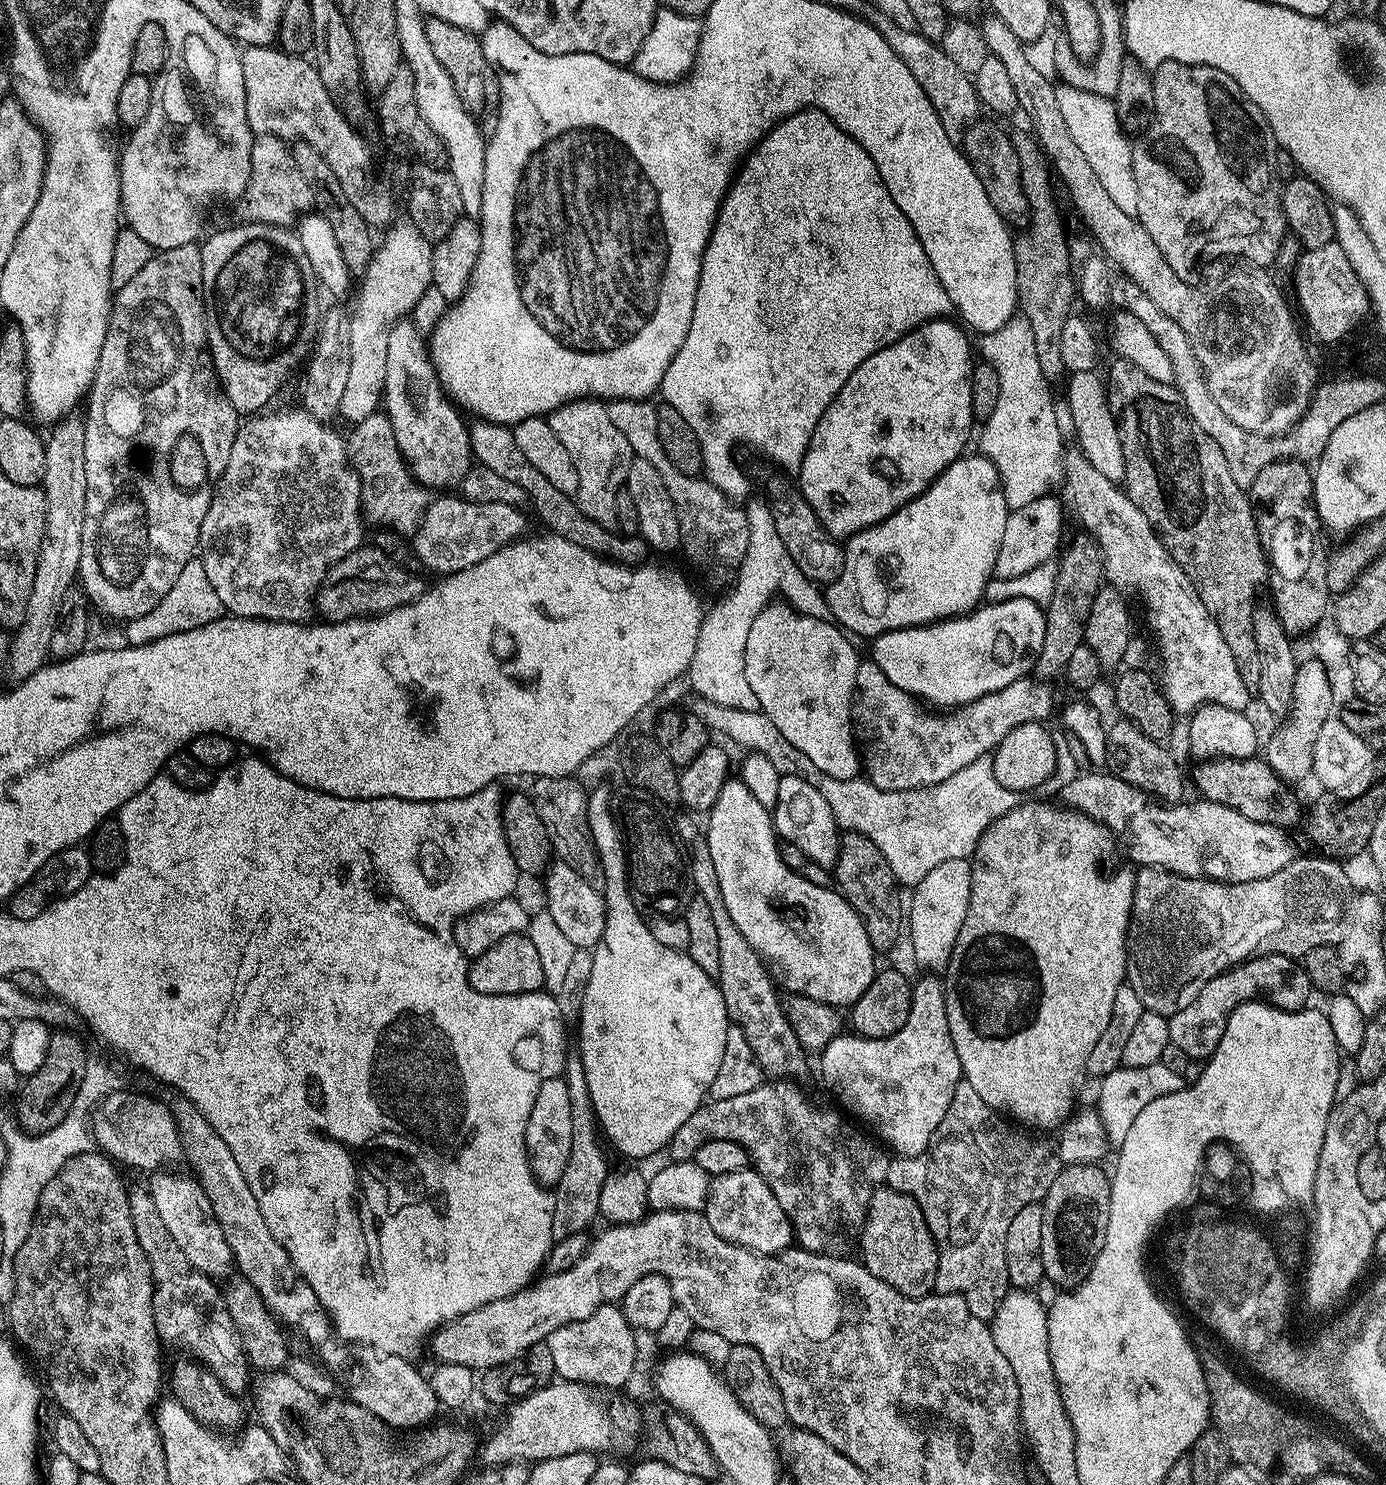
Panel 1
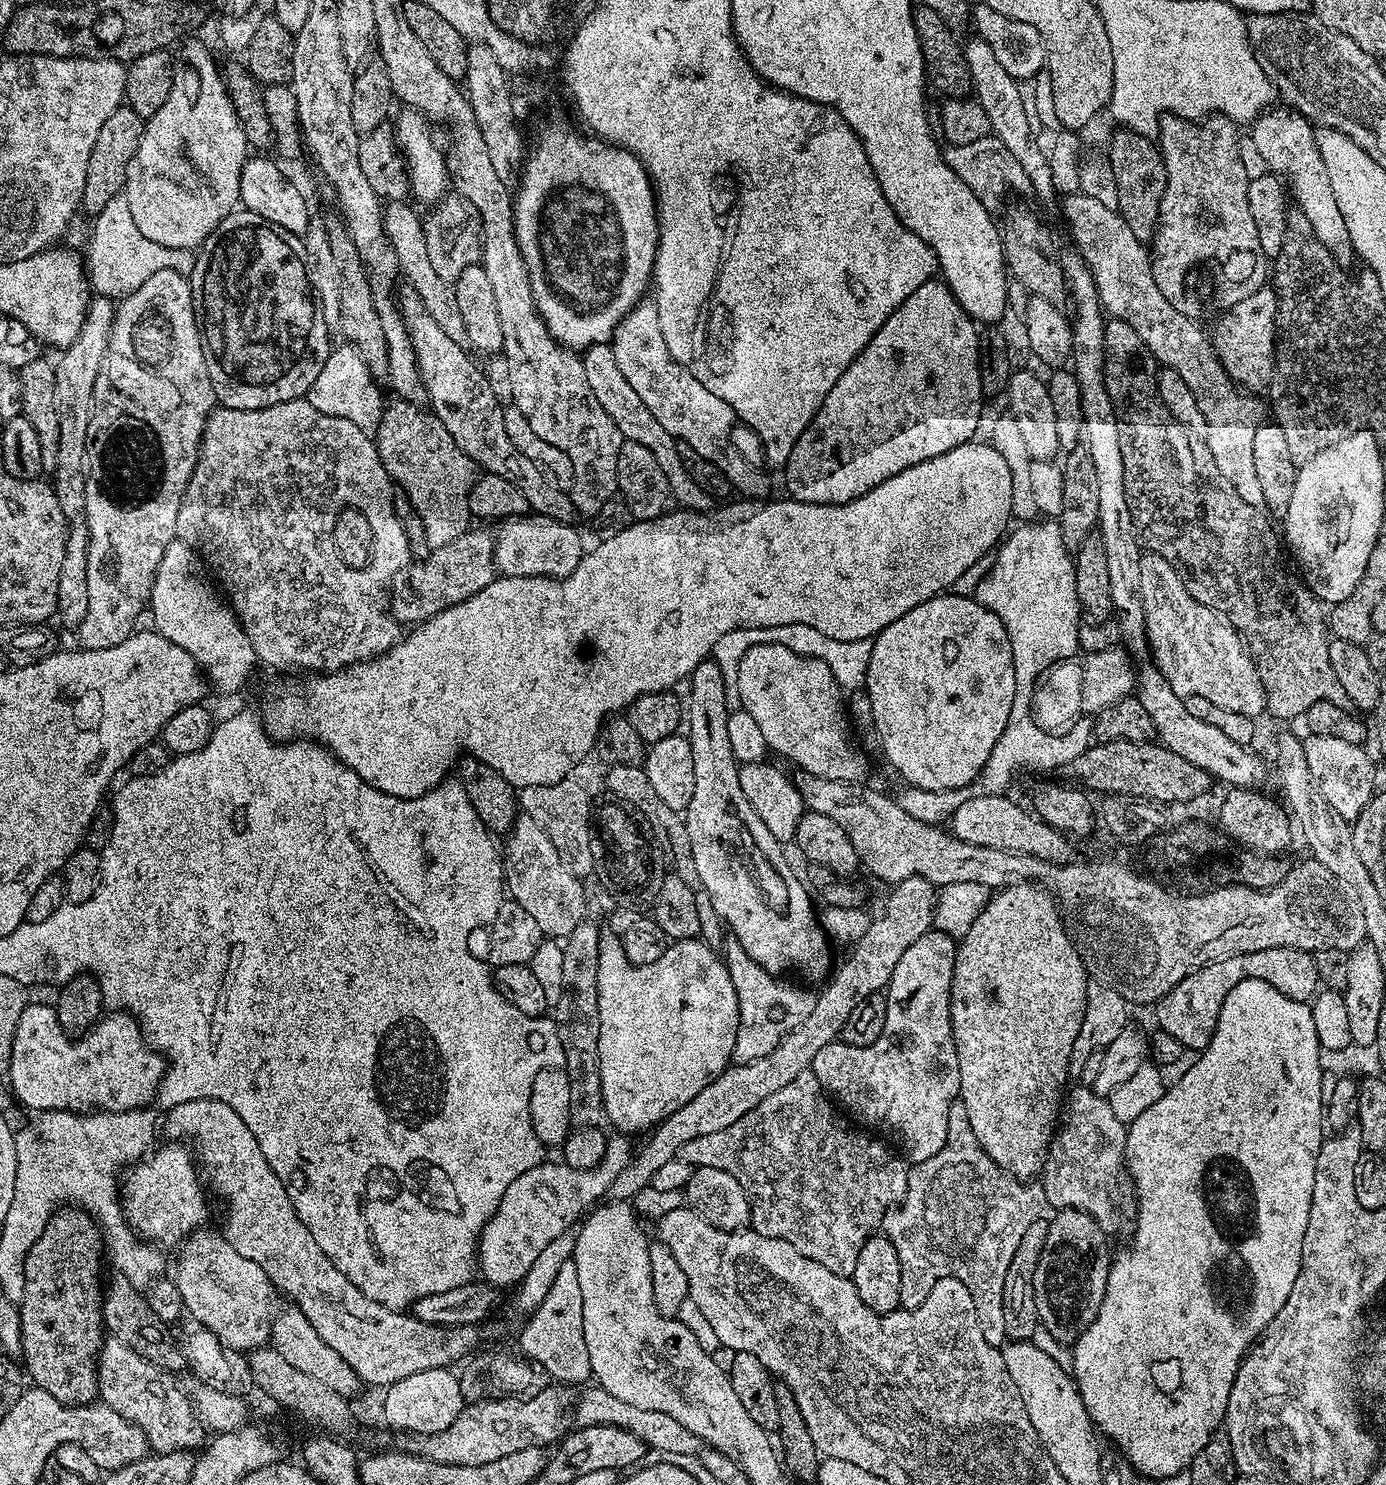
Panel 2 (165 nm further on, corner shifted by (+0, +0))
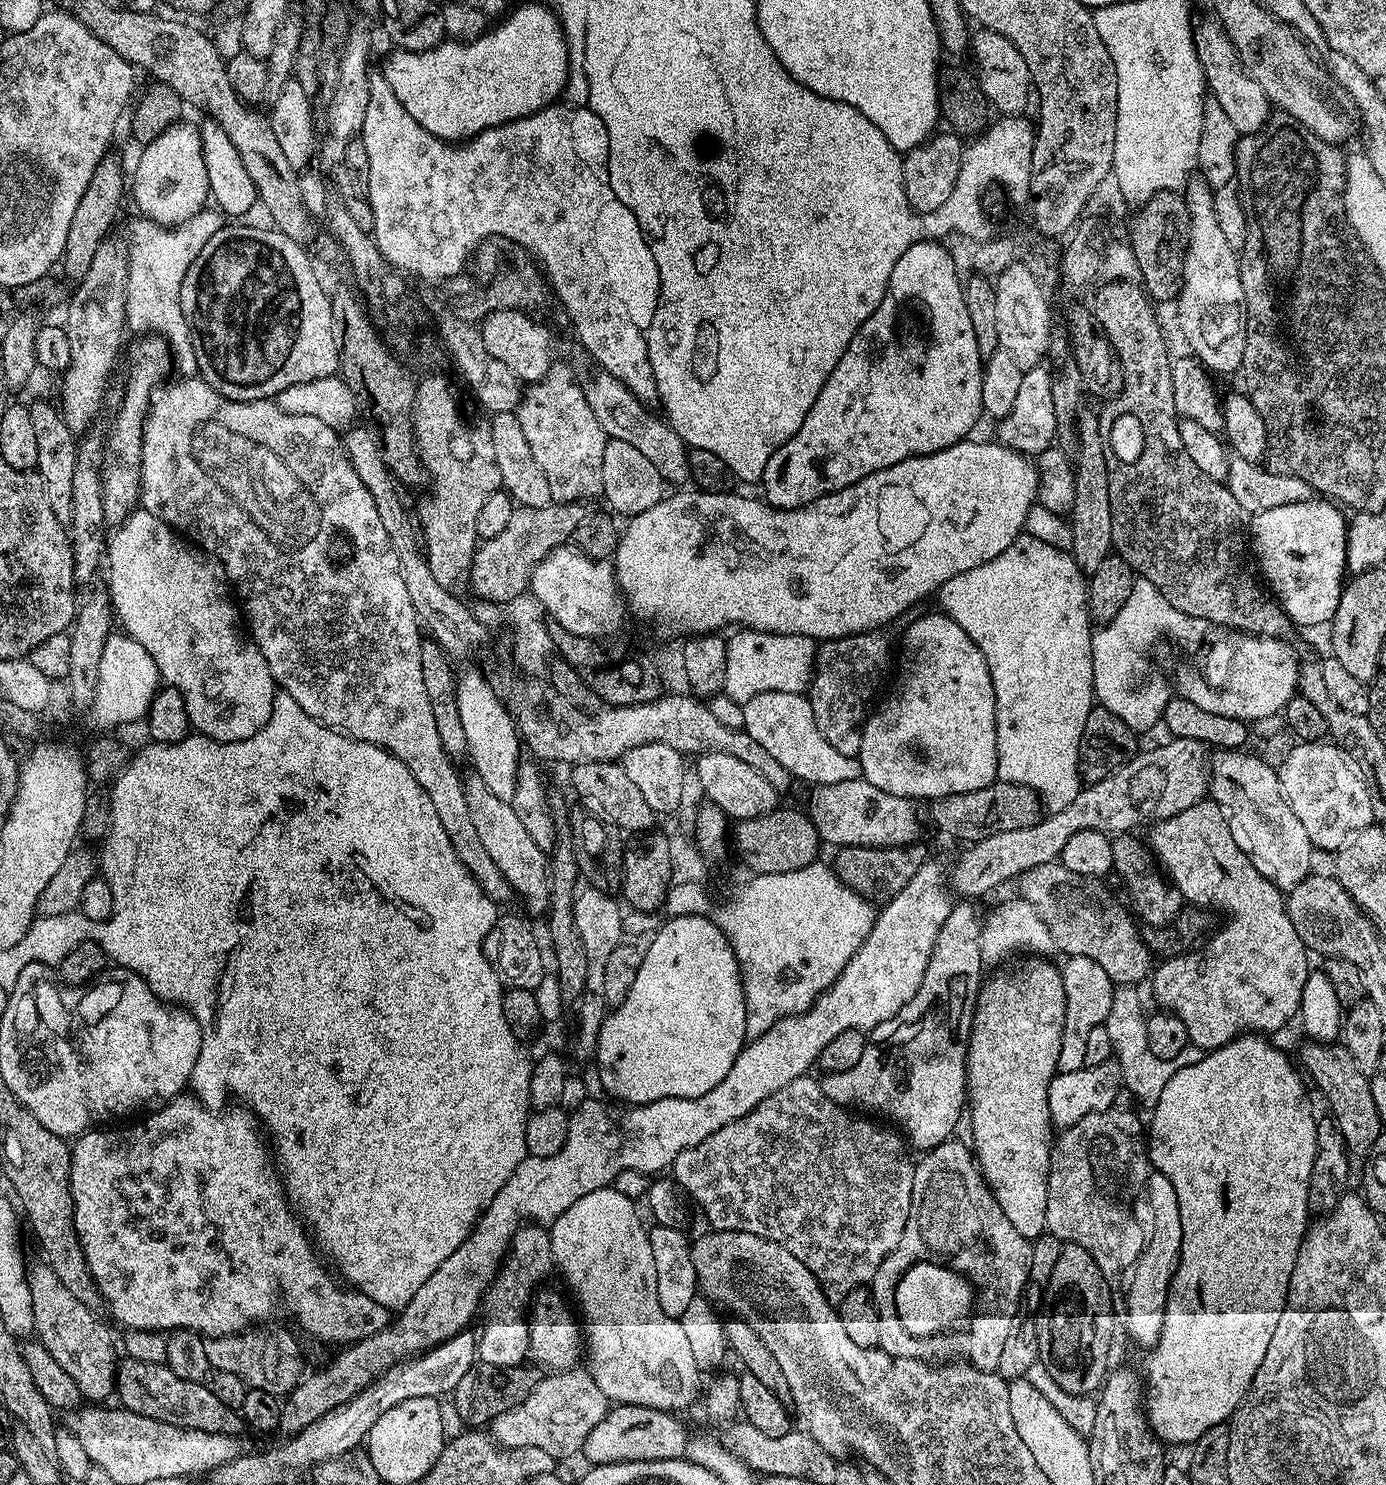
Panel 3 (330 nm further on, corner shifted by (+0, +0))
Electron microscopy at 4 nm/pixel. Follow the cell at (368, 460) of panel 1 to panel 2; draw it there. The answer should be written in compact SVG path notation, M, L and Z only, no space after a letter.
M396 398L393 401L385 407L376 427L376 449L393 485L399 491L401 488L412 503L427 547L441 548L454 542L454 538L470 527L472 511L468 503L478 469L469 456L458 450L454 438L450 438L450 430L442 426L437 416L425 409L423 412L421 405L411 400Z

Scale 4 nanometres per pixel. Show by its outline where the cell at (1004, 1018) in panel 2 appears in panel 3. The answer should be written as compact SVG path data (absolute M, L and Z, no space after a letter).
M1036 958L1033 964L1025 966L1021 972L1014 976L996 976L992 981L985 983L980 989L976 1001L976 1012L972 1016L972 1033L968 1039L968 1090L966 1093L966 1120L972 1123L972 1140L970 1147L974 1153L974 1159L978 1169L986 1181L992 1196L1002 1206L1002 1214L1010 1218L1010 1226L1022 1234L1029 1242L1037 1240L1045 1235L1048 1223L1046 1222L1046 1198L1048 1197L1048 1163L1052 1157L1054 1143L1054 1125L1050 1118L1050 1106L1048 1105L1048 1091L1050 1082L1058 1071L1058 1050L1062 1050L1062 1026L1066 1022L1066 990L1062 986L1060 968L1057 965L1047 964L1047 959Z

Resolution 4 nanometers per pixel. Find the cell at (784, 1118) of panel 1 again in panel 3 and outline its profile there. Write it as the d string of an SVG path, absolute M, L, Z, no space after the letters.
M805 1074L799 1076L794 1082L782 1086L782 1090L767 1096L757 1108L750 1110L750 1114L746 1114L742 1118L722 1126L722 1130L710 1134L710 1138L706 1138L706 1142L698 1142L698 1146L690 1146L690 1150L682 1150L682 1154L678 1154L678 1158L674 1158L670 1176L692 1200L694 1198L700 1203L705 1218L712 1223L709 1225L715 1231L745 1232L761 1236L770 1242L778 1242L783 1248L790 1250L790 1254L794 1254L794 1258L801 1260L815 1274L825 1289L833 1288L837 1294L868 1286L871 1285L878 1266L882 1266L886 1254L890 1254L890 1250L894 1250L894 1246L898 1246L898 1242L902 1242L902 1230L906 1230L906 1222L910 1218L910 1202L914 1190L914 1160L908 1157L909 1149L895 1131L887 1132L886 1129L879 1128L878 1125L871 1124L868 1120L855 1120L852 1116L855 1115L849 1114L839 1104L826 1098L817 1077Z

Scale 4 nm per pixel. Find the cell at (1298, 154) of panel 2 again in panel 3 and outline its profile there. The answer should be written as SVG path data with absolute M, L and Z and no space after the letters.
M1212 18L1195 25L1195 52L1198 54L1199 64L1203 68L1204 80L1211 95L1218 100L1221 107L1231 119L1239 135L1252 135L1264 127L1272 114L1272 103L1262 90L1258 82L1246 70L1241 56L1236 53L1228 35L1219 23Z

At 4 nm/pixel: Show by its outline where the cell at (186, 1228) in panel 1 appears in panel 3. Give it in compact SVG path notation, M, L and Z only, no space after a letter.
M276 1328L273 1332L252 1331L256 1330L205 1339L204 1349L210 1366L242 1378L242 1382L248 1388L261 1388L277 1394L291 1392L300 1383L305 1371L304 1360L300 1357L299 1342L284 1328Z

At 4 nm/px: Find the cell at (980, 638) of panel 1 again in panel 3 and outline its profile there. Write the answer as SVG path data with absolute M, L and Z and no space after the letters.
M933 610L929 616L920 616L904 632L904 637L898 644L898 656L900 652L900 673L896 676L896 693L889 704L884 704L880 712L873 711L864 724L864 733L860 743L860 774L863 780L870 782L870 786L878 786L878 790L886 790L886 794L898 794L907 796L913 802L933 802L946 795L966 794L967 791L981 790L996 782L998 770L998 738L996 737L996 707L994 706L994 686L990 678L990 666L986 666L986 658L982 658L982 650L974 646L970 634L954 622L954 618L945 616L939 610Z

